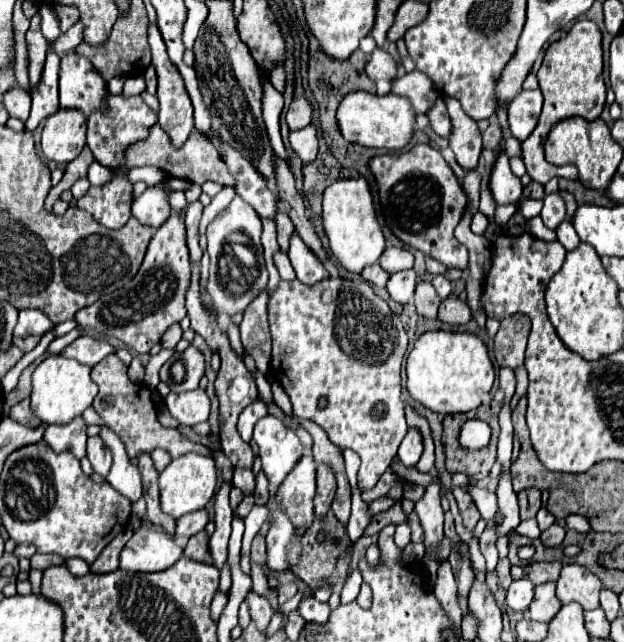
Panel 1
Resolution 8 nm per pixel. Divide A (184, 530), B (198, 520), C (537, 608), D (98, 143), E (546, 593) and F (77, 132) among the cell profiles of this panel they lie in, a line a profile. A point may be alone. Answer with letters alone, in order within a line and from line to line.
A B
C E
D
F

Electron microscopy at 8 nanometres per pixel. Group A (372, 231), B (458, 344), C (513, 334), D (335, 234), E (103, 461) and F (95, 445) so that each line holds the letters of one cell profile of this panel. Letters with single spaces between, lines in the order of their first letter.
A D
B
C
E F

